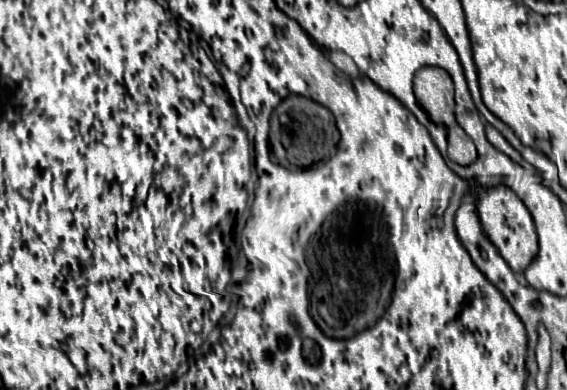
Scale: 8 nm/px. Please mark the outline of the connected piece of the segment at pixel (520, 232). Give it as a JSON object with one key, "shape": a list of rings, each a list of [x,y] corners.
{"shape":[[[506,186],[490,188],[488,198],[490,198],[490,206],[476,206],[478,216],[482,220],[482,228],[486,236],[492,240],[492,244],[498,248],[502,258],[508,262],[508,266],[514,272],[524,272],[538,252],[538,240],[536,240],[532,216],[528,208],[522,204],[522,200]]]}

